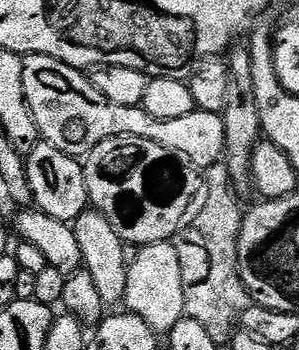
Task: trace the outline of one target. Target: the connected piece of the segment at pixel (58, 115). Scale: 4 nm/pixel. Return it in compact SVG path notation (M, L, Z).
M27 54L22 60L24 68L24 96L28 100L28 108L38 125L39 135L45 141L56 144L60 152L85 156L99 146L104 140L116 136L140 136L140 140L152 140L152 144L160 144L160 148L168 148L182 162L187 162L199 172L215 166L223 161L226 152L226 137L224 136L224 120L216 112L204 112L195 108L188 116L179 116L177 120L156 120L156 116L148 116L141 106L124 108L121 104L112 104L112 100L104 100L100 92L90 83L89 77L83 71L72 68L52 56L43 54Z

